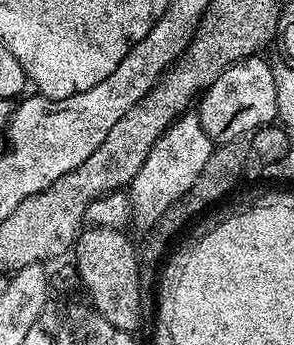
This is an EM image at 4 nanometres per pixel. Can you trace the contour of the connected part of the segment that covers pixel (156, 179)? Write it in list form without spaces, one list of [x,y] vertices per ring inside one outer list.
[[[186,112],[166,128],[163,136],[155,140],[151,152],[147,152],[147,160],[143,160],[143,168],[132,180],[128,187],[129,207],[133,209],[132,225],[138,226],[142,232],[148,232],[156,226],[157,222],[199,180],[207,160],[213,155],[215,144],[203,132],[203,124],[196,113]]]

